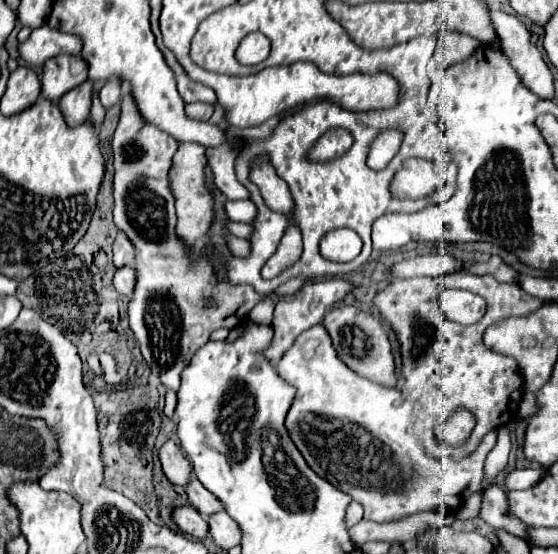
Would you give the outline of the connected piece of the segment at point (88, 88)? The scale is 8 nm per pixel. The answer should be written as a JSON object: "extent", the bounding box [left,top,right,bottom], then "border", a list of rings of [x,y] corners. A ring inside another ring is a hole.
{"extent":[59,81,93,127],"border":[[[85,81],[81,87],[75,87],[59,101],[59,109],[65,115],[69,127],[77,127],[89,119],[91,113],[91,97],[93,97],[93,83]]]}

